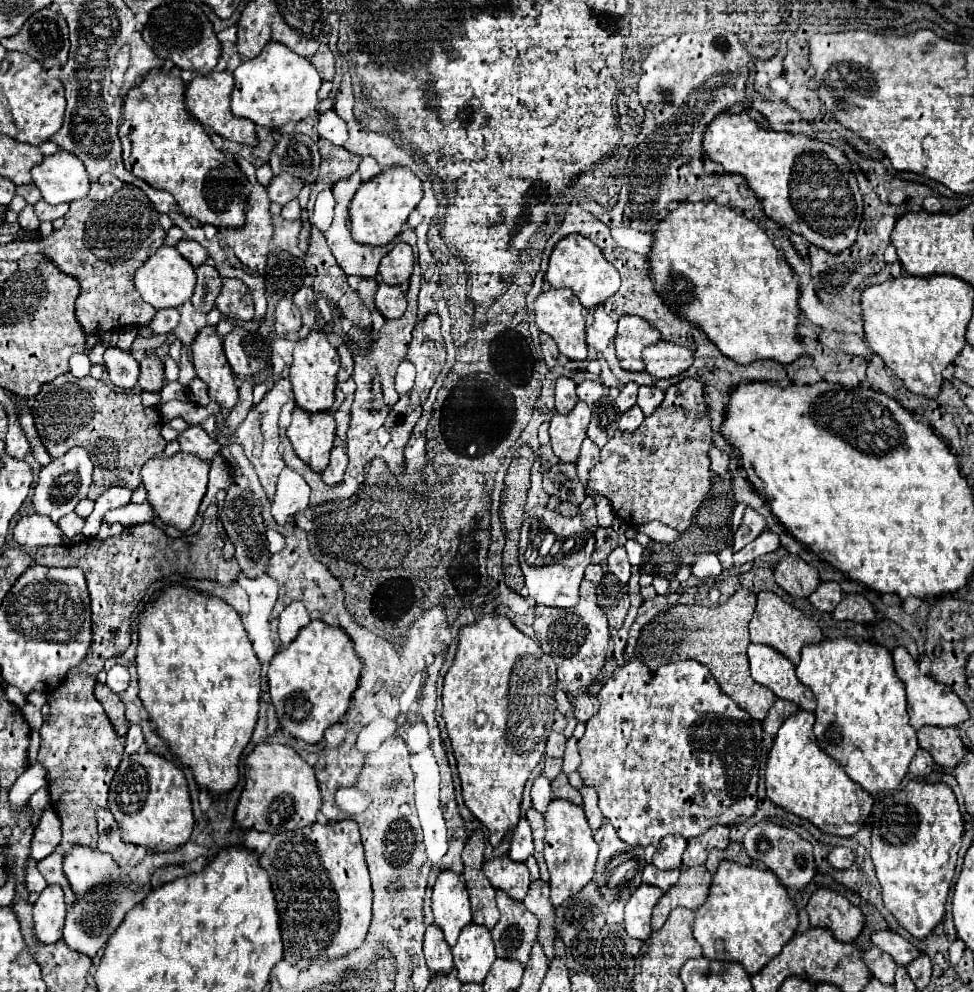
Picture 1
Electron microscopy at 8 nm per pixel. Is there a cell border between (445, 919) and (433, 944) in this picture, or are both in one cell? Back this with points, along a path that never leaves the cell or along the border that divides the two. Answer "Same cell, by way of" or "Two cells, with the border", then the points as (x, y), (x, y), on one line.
Two cells, with the border (433, 924), (441, 929), (441, 932), (444, 934), (444, 939), (446, 940), (446, 943), (448, 943), (448, 945), (450, 945), (451, 948)

